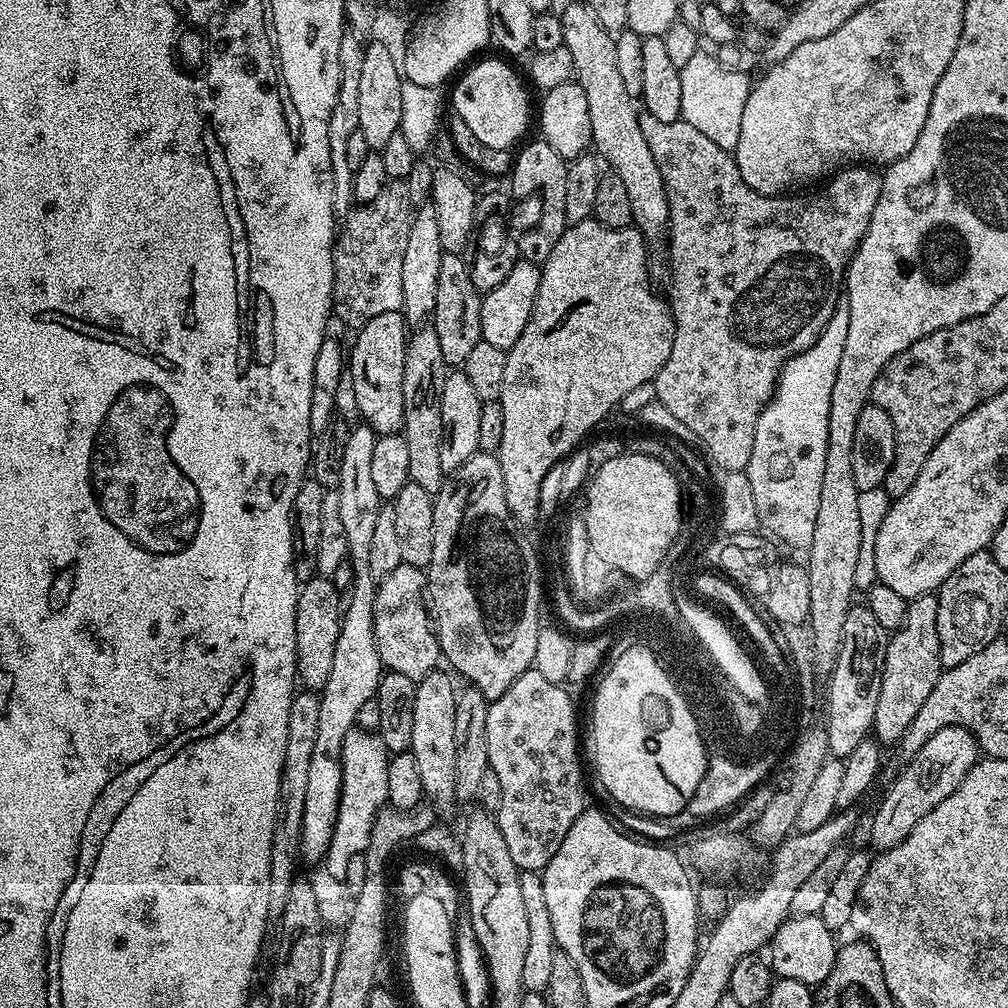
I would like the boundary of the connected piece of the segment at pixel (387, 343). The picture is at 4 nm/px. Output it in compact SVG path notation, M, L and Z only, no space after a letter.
M403 311L374 314L355 333L356 341L350 344L350 355L346 360L346 375L354 382L354 399L358 402L360 420L370 425L377 436L399 436L404 430L404 403L402 402L402 370L406 362L406 346L410 335L409 325Z

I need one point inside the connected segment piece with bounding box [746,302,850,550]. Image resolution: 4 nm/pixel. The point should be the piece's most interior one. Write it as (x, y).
(785, 470)

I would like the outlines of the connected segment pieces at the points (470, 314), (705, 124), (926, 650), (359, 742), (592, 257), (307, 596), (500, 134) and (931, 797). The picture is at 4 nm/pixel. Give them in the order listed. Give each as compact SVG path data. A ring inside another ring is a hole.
M445 252L442 263L438 265L438 298L434 298L430 326L438 330L438 347L449 366L462 366L481 340L481 299L482 293L476 289L470 278L467 259L459 252Z
M701 50L681 68L682 78L682 119L690 122L694 130L706 134L710 142L729 150L738 146L742 130L742 110L746 110L746 98L750 91L750 76L747 72L726 69L716 60L715 55Z
M935 595L919 596L908 601L902 626L888 637L886 664L882 670L882 690L878 690L878 707L874 709L871 735L881 745L895 745L914 722L918 710L926 702L934 682L941 674L940 647L938 646L938 602Z
M359 726L351 728L346 734L346 742L342 742L340 765L342 766L342 790L340 791L340 806L338 822L334 824L334 834L330 838L328 853L322 861L322 868L328 871L328 876L336 882L346 878L346 869L350 858L363 856L370 842L370 832L374 827L374 818L388 799L386 790L386 770L390 753L375 731L368 731Z
M595 218L583 220L577 224L569 224L562 238L558 238L558 246L550 250L550 258L540 269L540 285L538 298L534 302L534 310L530 314L530 322L526 322L526 330L522 330L522 338L507 349L506 371L502 378L502 394L499 401L502 406L502 446L498 453L502 466L502 482L506 485L506 506L516 511L516 516L528 520L532 512L536 512L536 498L542 489L543 479L559 460L581 443L580 440L595 424L600 424L608 416L608 411L619 409L622 398L630 394L637 386L646 386L655 381L658 370L666 366L666 358L670 358L670 346L674 346L676 323L672 317L672 309L667 299L659 300L652 289L652 280L648 277L648 248L640 229L635 226L626 228L607 228L599 224Z
M315 575L299 585L296 594L296 674L299 683L308 690L322 690L334 667L334 650L338 647L338 630L342 615L342 593L334 588L331 579Z
M479 60L465 67L451 85L451 111L458 118L462 118L462 122L466 122L467 128L485 146L494 146L494 150L511 149L512 144L519 145L525 139L524 131L528 128L529 89L522 76L520 81L519 74L510 65L503 64L500 60Z
M946 726L914 754L914 758L903 765L904 769L896 776L896 781L888 788L888 793L880 800L880 805L876 808L876 813L872 816L872 844L876 850L887 850L898 846L942 802L945 798L950 798L954 790L970 774L970 770L976 765L976 761L981 759L982 753L972 733L967 728L958 726Z

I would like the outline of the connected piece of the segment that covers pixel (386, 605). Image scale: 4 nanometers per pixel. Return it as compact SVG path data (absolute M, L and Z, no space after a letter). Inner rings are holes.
M400 563L376 585L374 602L374 638L378 642L381 665L387 671L406 674L406 678L420 681L426 674L437 671L442 653L433 621L424 599L425 569Z

